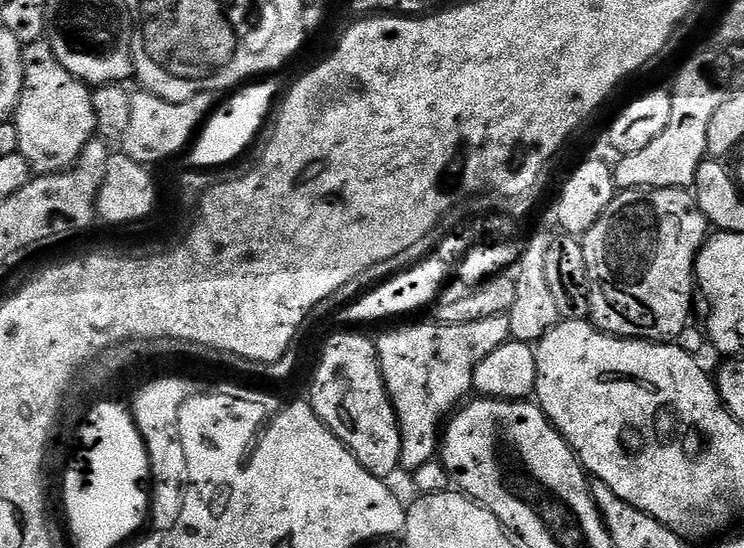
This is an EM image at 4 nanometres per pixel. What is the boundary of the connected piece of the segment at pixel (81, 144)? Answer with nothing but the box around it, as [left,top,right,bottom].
[14,39,97,173]

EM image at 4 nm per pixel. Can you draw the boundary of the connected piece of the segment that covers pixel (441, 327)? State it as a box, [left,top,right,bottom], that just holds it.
[374,315,510,470]

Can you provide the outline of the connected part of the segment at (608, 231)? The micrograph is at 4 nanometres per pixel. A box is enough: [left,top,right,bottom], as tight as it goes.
[582,188,710,342]

